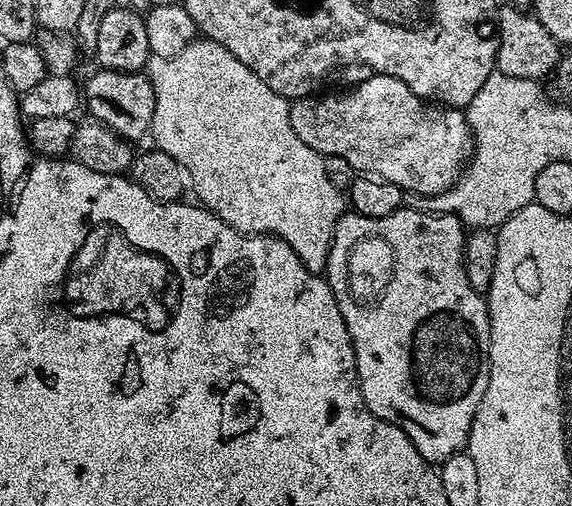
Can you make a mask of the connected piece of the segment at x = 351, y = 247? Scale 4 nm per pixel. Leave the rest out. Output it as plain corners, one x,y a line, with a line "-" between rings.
402,206
397,212
387,214
387,218
367,218
352,210
346,211
337,220
333,231
333,239
329,246
329,263
327,279
337,299
339,310
343,314
343,322
347,322
347,330
353,339
353,349
357,359
357,380
361,384
363,402
371,414
375,414
387,424
393,424
430,462
443,462
455,453
462,451
469,443
469,431
473,425
473,415
477,413
479,402
483,402
483,394
489,381
489,305
482,293
476,292
465,273
465,237
466,229
461,219
448,214
426,212
420,207

